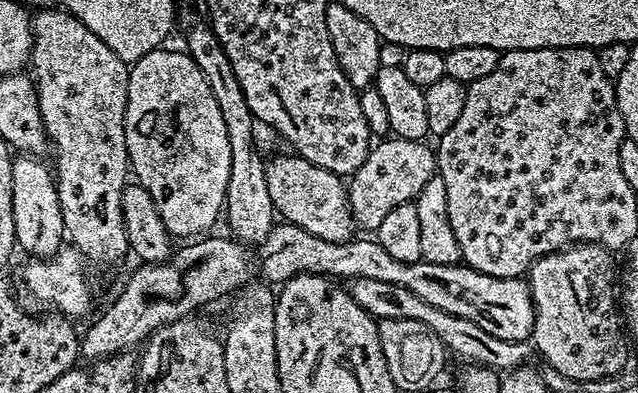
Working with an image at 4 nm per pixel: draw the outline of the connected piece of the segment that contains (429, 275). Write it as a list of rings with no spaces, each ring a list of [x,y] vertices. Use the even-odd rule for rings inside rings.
[[[287,222],[275,223],[268,238],[257,245],[256,252],[261,279],[274,286],[285,284],[293,276],[307,274],[331,278],[377,278],[380,282],[392,282],[396,286],[404,286],[404,290],[412,290],[412,294],[416,294],[416,298],[424,298],[428,306],[473,322],[480,326],[480,330],[496,338],[504,338],[504,342],[520,344],[529,341],[534,334],[534,303],[530,285],[522,278],[484,274],[475,268],[467,268],[462,262],[448,265],[433,264],[426,259],[411,264],[399,262],[378,244],[377,239],[353,238],[346,243],[325,241]]]

